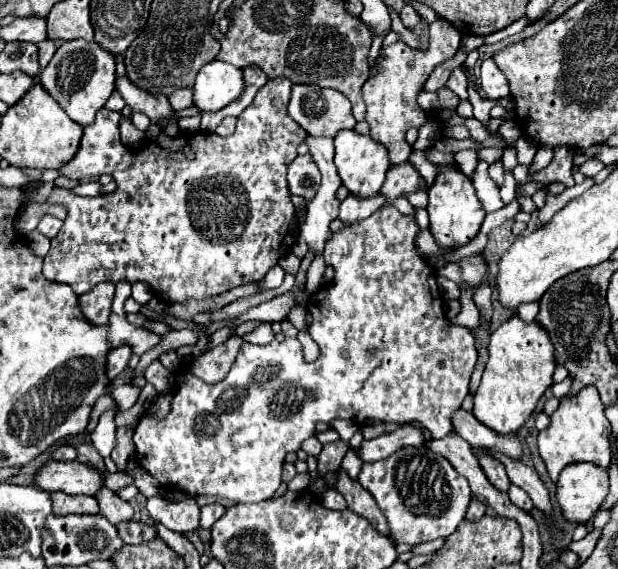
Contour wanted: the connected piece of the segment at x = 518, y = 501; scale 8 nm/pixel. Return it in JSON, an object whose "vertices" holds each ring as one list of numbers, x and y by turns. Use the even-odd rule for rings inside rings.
{"vertices":[[511,483,511,487,509,487,507,495,509,495,511,503,513,503,513,505,517,505,519,509,525,509,525,511,529,511,529,509,533,507,533,503,531,503,529,495,527,495,527,493,525,493,521,487,517,487,515,483]]}

